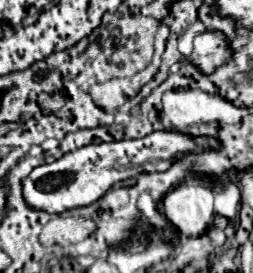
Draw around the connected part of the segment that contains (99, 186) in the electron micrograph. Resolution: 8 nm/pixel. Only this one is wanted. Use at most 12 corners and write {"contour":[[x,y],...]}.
{"contour":[[152,132],[88,144],[34,168],[32,208],[60,214],[120,180],[164,172],[210,136]]}

